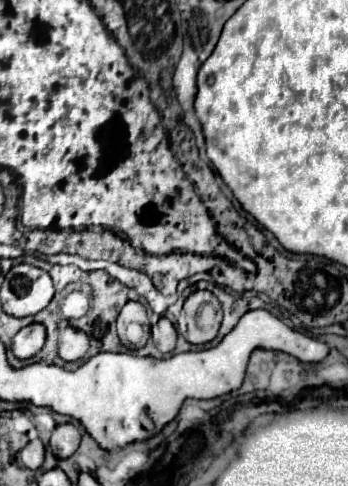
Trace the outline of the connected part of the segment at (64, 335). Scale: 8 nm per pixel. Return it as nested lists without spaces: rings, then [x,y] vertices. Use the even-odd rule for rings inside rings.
[[[66,327],[60,333],[60,357],[64,361],[78,361],[88,351],[88,337],[80,329]]]

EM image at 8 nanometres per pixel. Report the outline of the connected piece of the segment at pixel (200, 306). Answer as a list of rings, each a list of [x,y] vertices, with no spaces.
[[[196,291],[184,301],[182,315],[176,323],[178,333],[188,343],[208,343],[218,335],[222,307],[210,291]]]

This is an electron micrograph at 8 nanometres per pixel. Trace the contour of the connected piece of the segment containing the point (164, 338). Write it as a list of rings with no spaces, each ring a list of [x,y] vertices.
[[[160,317],[160,321],[152,327],[152,339],[154,339],[154,345],[158,347],[158,351],[170,353],[176,347],[176,329],[174,329],[174,325],[166,317]]]

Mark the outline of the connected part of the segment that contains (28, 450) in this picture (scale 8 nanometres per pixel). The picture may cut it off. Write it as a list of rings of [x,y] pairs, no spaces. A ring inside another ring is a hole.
[[[40,439],[30,441],[24,449],[22,449],[22,463],[28,469],[40,469],[44,463],[44,445]]]

